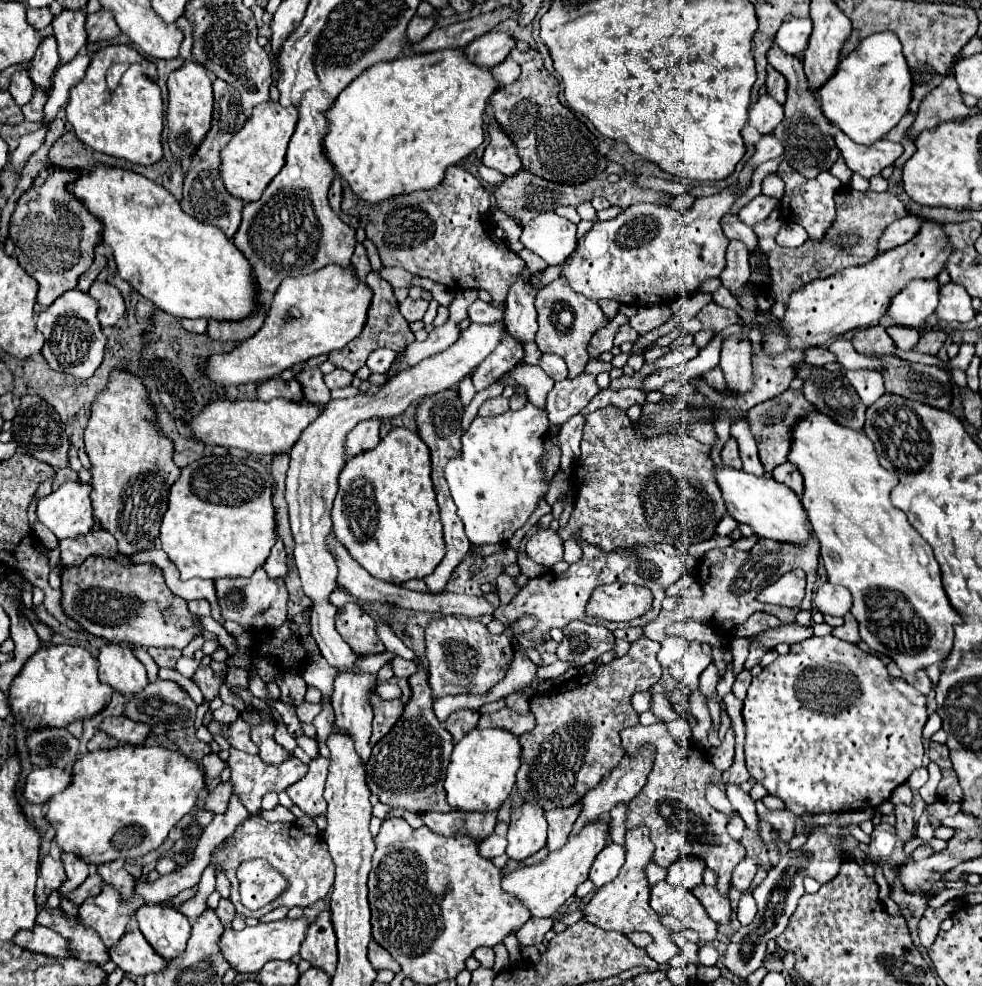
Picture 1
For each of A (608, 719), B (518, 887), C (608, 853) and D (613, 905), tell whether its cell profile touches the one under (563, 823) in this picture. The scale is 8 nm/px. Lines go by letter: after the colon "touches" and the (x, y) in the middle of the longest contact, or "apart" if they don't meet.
A: touches (563, 808)
B: touches (562, 846)
C: apart
D: apart

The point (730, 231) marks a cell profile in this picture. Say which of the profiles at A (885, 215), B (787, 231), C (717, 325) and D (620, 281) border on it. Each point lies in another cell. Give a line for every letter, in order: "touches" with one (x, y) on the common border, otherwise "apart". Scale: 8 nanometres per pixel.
A: touches (757, 237)
B: apart
C: apart
D: touches (721, 226)

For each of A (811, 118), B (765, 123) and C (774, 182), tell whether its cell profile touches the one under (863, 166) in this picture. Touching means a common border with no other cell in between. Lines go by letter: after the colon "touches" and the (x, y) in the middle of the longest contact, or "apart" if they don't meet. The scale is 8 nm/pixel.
A: touches (836, 144)
B: apart
C: apart

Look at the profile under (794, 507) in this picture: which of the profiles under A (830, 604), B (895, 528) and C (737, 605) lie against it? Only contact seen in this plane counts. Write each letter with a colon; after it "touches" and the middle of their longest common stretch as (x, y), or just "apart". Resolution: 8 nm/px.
A: apart
B: touches (807, 516)
C: touches (786, 543)

